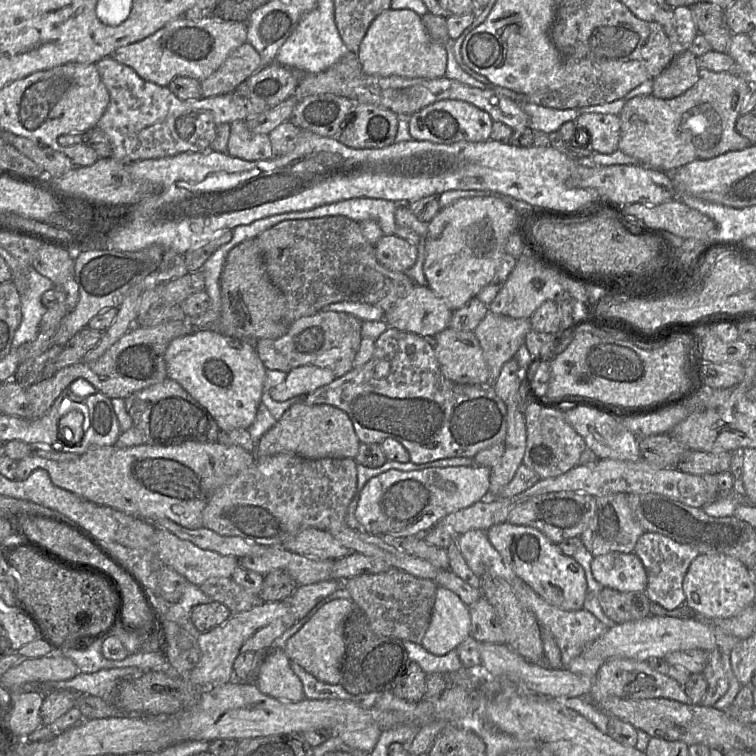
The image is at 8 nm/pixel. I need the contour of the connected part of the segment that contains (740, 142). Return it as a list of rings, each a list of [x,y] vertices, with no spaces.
[[[699,68],[699,80],[682,95],[660,99],[653,95],[635,96],[620,112],[620,141],[618,149],[632,157],[637,164],[666,173],[694,160],[717,157],[729,151],[743,150],[751,142],[736,131],[736,121],[751,91],[751,84],[735,72],[715,72]]]

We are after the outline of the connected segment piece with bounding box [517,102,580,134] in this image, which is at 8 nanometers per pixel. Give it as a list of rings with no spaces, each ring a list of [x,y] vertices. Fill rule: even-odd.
[[[517,102],[529,116],[529,128],[546,134],[556,132],[568,121],[575,121],[580,115],[575,109],[555,109],[530,102]]]

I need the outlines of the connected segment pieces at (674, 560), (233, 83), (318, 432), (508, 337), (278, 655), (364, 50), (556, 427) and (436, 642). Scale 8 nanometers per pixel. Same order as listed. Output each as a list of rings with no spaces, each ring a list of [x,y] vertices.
[[[645,531],[638,539],[633,553],[639,557],[646,570],[645,593],[650,601],[667,610],[674,610],[684,605],[686,597],[683,591],[683,579],[698,552],[661,534]]]
[[[249,43],[235,49],[209,77],[200,81],[203,97],[233,92],[236,87],[263,68],[259,53]]]
[[[302,401],[293,404],[262,436],[255,449],[256,456],[291,453],[310,459],[354,458],[361,442],[347,413],[329,405],[308,405]]]
[[[488,313],[473,331],[483,351],[484,359],[489,369],[489,382],[483,385],[493,385],[499,376],[503,365],[512,359],[524,344],[526,335],[532,330],[529,319],[516,319],[509,316]]]
[[[283,649],[267,650],[256,672],[258,689],[273,698],[299,702],[305,699],[302,682],[291,668],[291,660]]]
[[[389,8],[380,13],[367,30],[357,55],[364,73],[373,77],[436,79],[446,74],[445,46],[431,39],[422,16],[410,9]]]
[[[536,402],[524,410],[526,425],[526,449],[523,463],[532,469],[540,479],[559,476],[579,462],[581,454],[587,449],[586,443],[566,421],[564,412],[544,407]]]
[[[438,586],[430,624],[421,642],[422,647],[442,656],[457,649],[469,635],[469,607],[454,592]]]

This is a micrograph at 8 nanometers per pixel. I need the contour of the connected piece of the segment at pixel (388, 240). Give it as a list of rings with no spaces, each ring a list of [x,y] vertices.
[[[384,234],[374,245],[377,260],[392,271],[407,272],[416,262],[418,248],[397,235]]]

